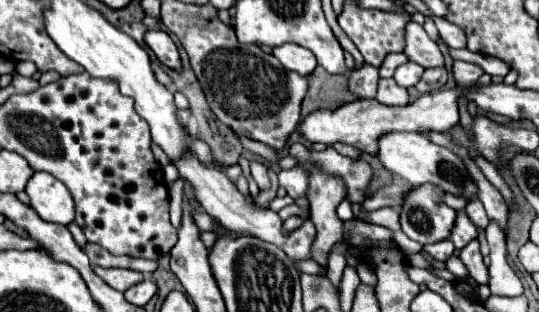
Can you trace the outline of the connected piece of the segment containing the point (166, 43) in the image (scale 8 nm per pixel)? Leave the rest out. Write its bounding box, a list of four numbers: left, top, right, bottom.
[144,29,180,69]

